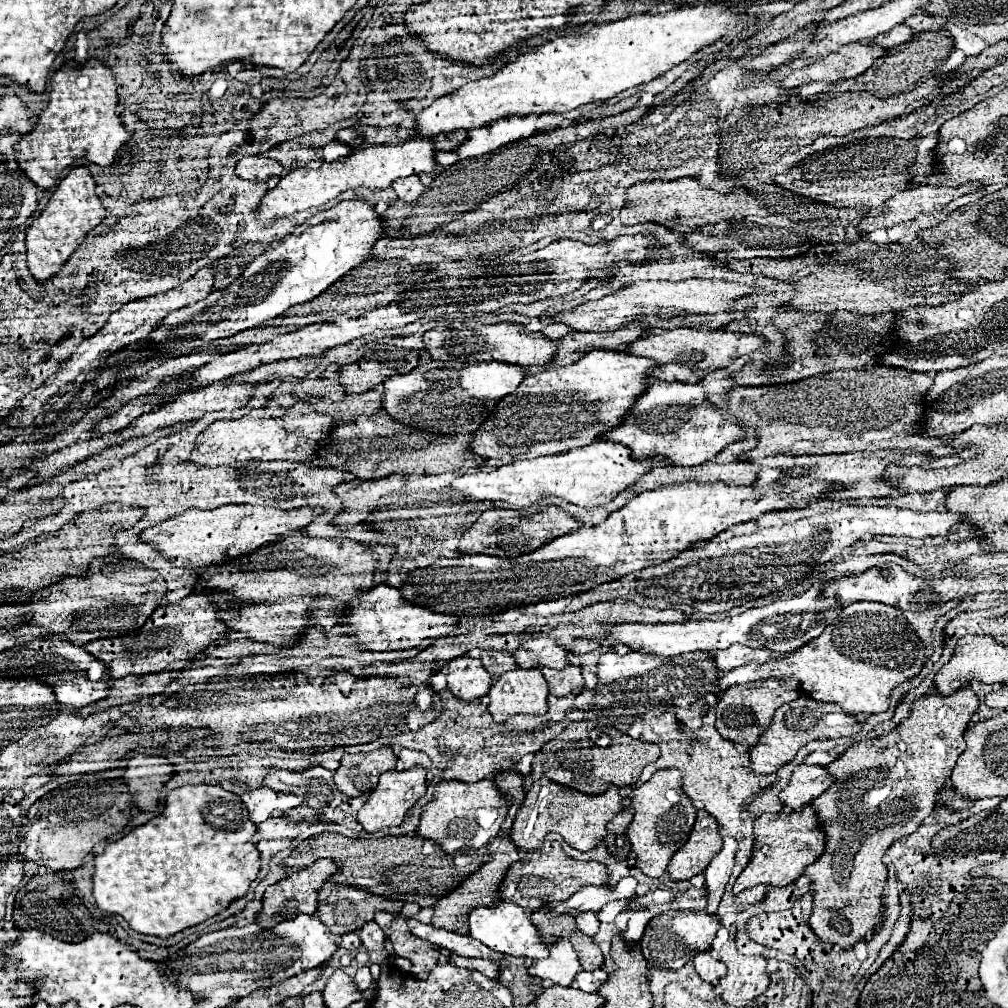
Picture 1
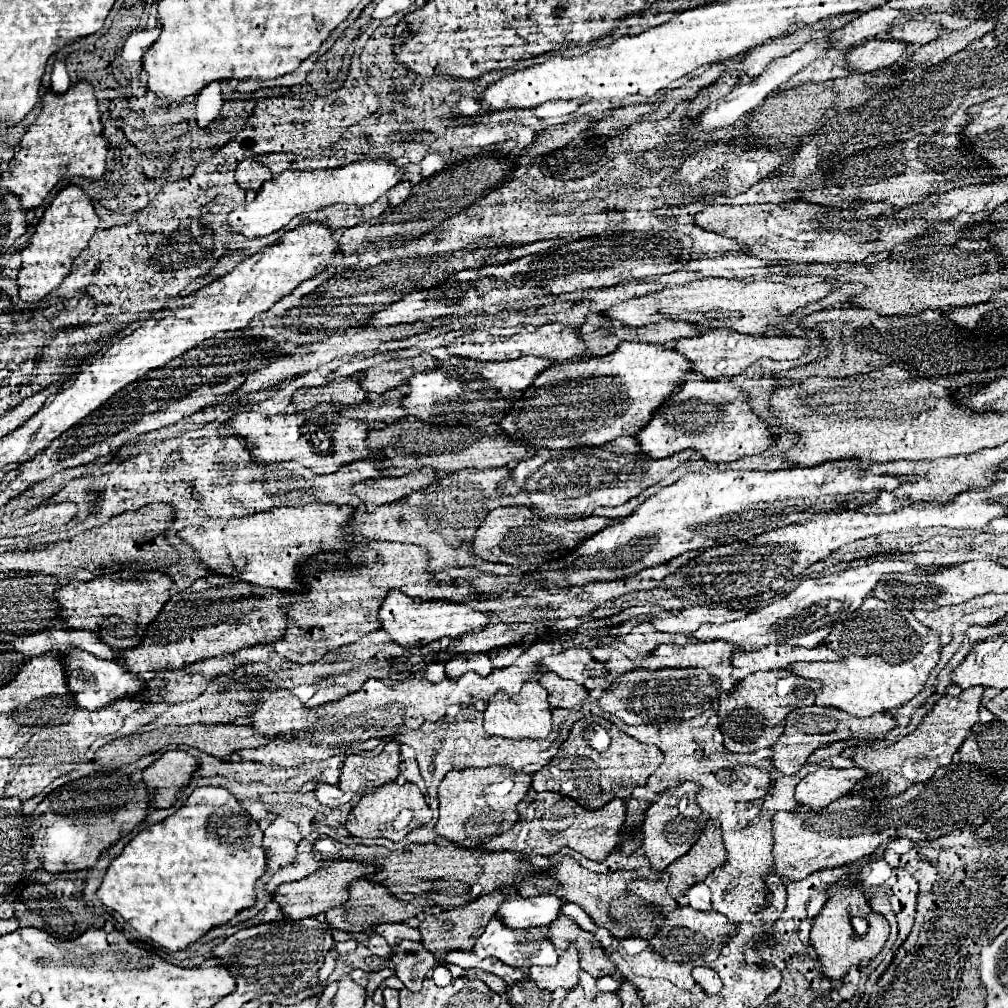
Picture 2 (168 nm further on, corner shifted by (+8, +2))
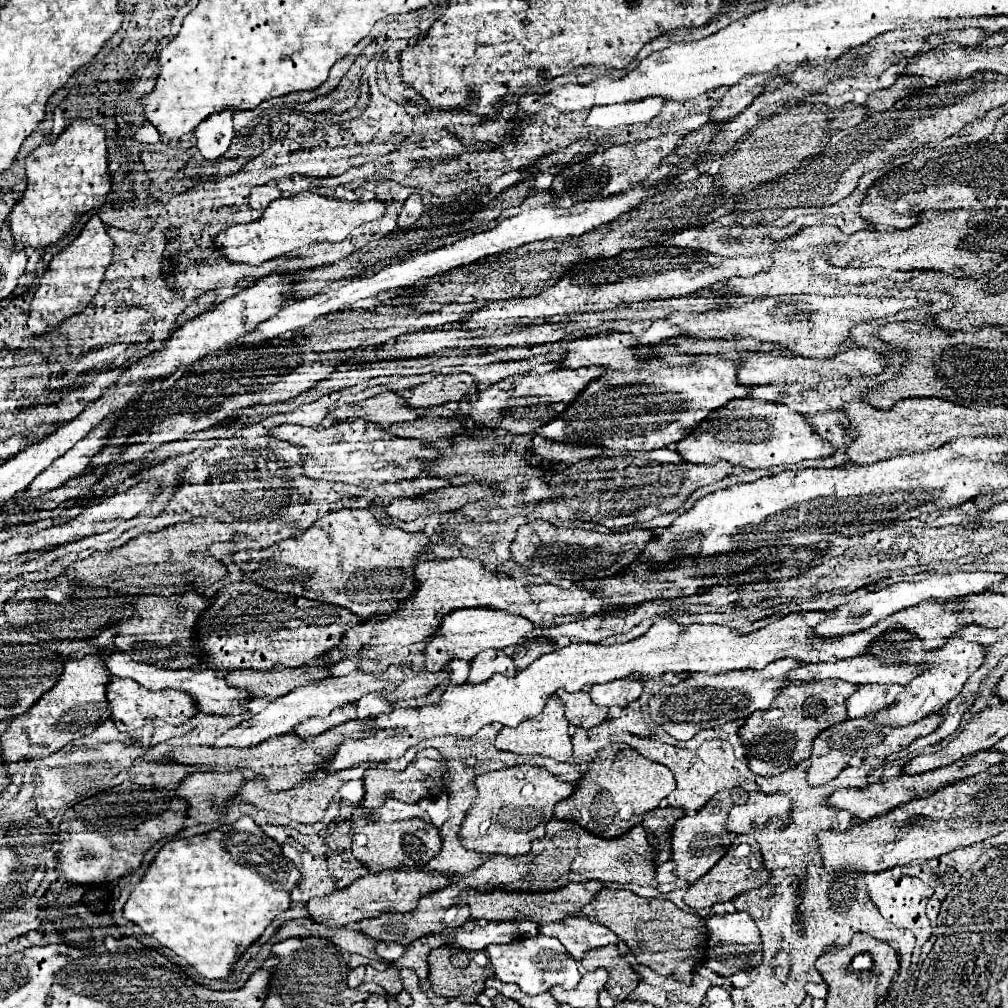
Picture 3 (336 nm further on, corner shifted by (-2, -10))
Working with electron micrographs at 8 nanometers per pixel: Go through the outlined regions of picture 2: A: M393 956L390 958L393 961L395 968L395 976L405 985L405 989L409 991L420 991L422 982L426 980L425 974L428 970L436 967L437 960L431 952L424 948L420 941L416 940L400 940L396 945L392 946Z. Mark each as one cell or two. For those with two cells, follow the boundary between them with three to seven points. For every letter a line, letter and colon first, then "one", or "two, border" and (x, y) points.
A: one

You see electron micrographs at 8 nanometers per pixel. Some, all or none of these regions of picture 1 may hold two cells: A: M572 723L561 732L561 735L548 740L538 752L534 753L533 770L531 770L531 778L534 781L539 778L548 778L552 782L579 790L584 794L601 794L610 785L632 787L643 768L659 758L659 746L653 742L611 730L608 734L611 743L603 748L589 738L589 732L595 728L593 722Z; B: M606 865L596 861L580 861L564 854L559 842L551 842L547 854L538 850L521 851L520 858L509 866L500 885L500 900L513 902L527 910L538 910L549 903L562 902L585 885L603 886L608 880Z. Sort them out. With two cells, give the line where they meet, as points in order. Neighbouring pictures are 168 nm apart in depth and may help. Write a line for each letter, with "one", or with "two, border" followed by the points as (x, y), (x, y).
A: one
B: one

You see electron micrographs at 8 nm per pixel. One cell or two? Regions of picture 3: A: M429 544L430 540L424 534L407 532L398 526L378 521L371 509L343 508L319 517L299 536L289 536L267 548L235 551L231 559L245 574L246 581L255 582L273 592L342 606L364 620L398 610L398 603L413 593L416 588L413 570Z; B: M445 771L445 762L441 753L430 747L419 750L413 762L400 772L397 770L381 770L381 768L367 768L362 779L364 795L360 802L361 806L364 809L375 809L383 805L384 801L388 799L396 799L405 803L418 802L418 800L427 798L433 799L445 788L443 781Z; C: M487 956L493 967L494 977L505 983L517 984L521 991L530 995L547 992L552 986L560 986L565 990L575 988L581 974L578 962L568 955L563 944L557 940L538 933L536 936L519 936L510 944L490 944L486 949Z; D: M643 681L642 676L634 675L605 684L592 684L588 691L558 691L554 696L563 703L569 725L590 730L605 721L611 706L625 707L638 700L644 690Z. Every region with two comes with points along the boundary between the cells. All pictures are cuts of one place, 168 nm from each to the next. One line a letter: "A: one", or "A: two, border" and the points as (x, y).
A: one
B: one
C: one
D: two, border (588, 691), (588, 695), (595, 703), (608, 709)

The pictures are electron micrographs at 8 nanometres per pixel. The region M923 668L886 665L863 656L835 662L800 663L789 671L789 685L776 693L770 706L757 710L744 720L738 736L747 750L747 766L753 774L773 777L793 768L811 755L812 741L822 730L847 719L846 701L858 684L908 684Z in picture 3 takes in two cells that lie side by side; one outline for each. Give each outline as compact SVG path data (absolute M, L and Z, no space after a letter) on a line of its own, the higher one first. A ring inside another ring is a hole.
M863 656L837 660L835 662L800 663L789 671L787 679L792 683L808 683L819 680L839 679L858 684L908 684L923 668L913 666L886 665L879 659Z
M839 679L784 685L770 706L757 710L744 720L738 736L747 750L747 766L753 774L773 777L793 768L811 755L812 741L822 730L847 719L846 701L856 685Z

